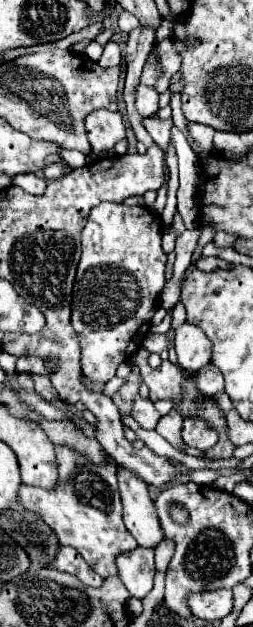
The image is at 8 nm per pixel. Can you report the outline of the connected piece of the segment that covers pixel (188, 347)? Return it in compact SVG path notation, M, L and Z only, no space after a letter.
M183 323L179 329L175 329L175 351L179 365L191 373L205 367L211 357L209 339L205 333L201 333L201 329L189 323Z

